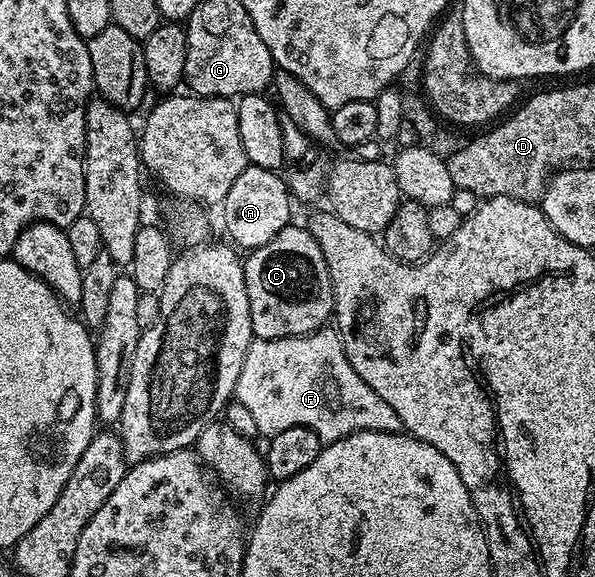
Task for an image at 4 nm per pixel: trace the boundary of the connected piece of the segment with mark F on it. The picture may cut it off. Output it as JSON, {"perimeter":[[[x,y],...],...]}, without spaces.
{"perimeter":[[[323,326],[307,336],[251,340],[234,396],[250,411],[259,433],[266,438],[288,430],[288,426],[311,428],[323,445],[357,432],[403,431],[396,410],[352,370],[334,326]]]}

